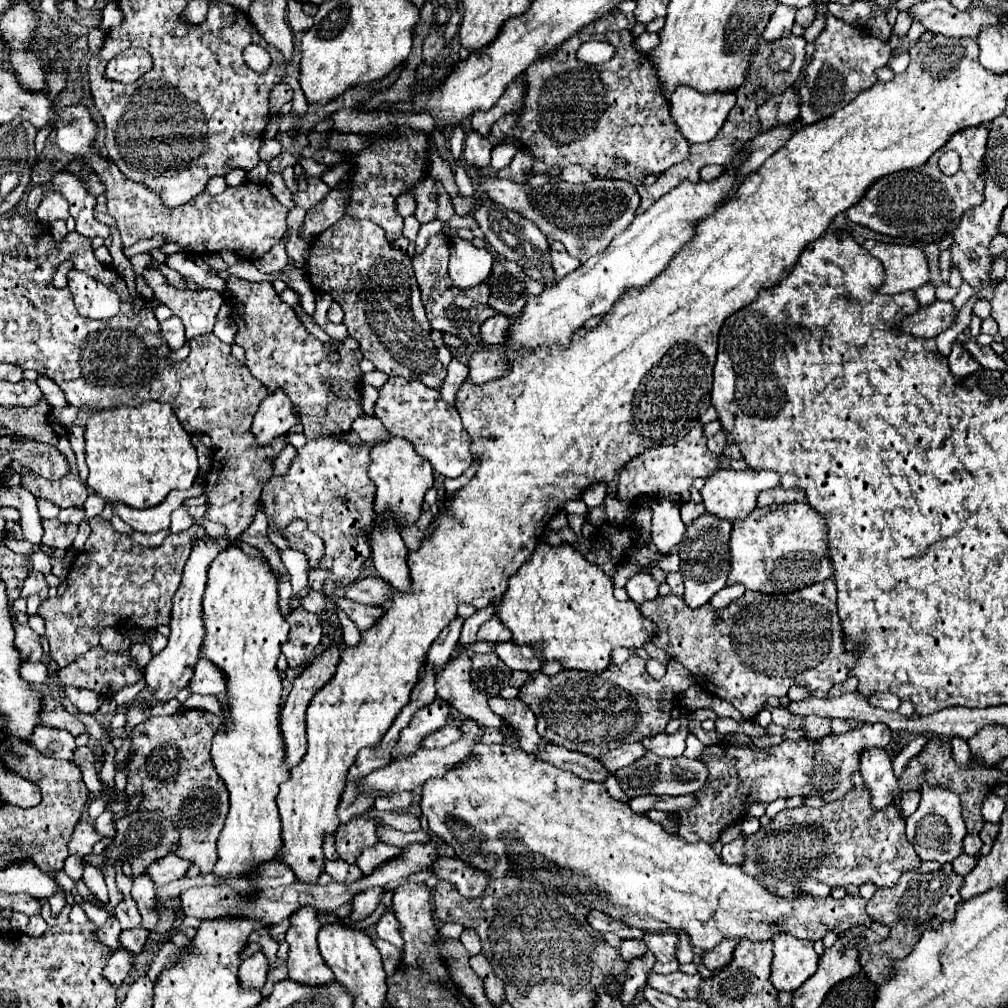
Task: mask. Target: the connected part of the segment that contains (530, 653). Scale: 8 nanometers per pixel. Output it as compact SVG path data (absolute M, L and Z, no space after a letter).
M498 642L498 644L494 644L494 654L504 664L508 664L510 670L536 672L542 666L540 658L536 656L534 648L530 648L530 646L518 646L514 642Z

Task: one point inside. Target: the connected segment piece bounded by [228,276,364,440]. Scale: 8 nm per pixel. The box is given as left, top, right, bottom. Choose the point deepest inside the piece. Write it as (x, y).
(281, 353)

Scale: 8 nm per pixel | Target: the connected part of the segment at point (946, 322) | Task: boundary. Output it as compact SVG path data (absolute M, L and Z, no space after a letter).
M936 300L930 306L920 308L912 316L906 316L900 322L900 330L908 332L916 338L934 338L940 332L944 332L952 322L956 320L956 310L952 302L940 302Z

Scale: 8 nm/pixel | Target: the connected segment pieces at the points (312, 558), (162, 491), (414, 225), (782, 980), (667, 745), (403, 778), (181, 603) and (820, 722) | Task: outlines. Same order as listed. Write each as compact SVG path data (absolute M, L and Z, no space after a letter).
M292 520L292 524L284 528L282 536L288 540L288 546L292 550L300 550L306 554L310 570L318 568L324 556L324 542L314 532L310 532L308 526L302 524L302 520Z
M144 402L138 408L120 406L114 410L94 412L86 422L86 464L90 470L88 488L100 494L106 502L124 502L130 508L144 510L160 504L172 490L186 490L194 484L198 474L198 458L192 436L180 426L170 404L164 402Z
M414 216L404 218L404 232L402 232L404 238L408 238L410 242L414 242L416 236L418 236L418 230L420 230L420 224L418 224L418 220Z
M776 934L772 942L772 986L776 986L778 992L794 992L818 968L818 954L814 952L814 944L788 934Z
M682 726L678 728L674 734L666 736L666 734L656 734L656 736L648 736L642 740L642 746L648 750L648 752L654 752L656 756L664 756L664 758L676 758L676 756L682 756L684 752L684 742L686 742L686 736L690 734L688 726Z
M464 720L462 726L460 726L460 740L456 740L454 744L446 746L446 748L434 748L434 750L426 750L426 748L418 748L416 752L412 752L412 756L404 758L404 760L396 760L396 762L390 762L388 766L380 768L380 770L374 770L372 774L368 774L362 782L360 782L360 788L362 790L378 790L378 792L402 792L402 790L416 790L420 788L428 778L440 778L444 776L444 772L448 772L448 768L454 768L458 762L466 760L472 752L472 746L478 744L482 740L482 734L484 734L484 726L474 722L474 720Z
M208 538L208 540L198 540L192 548L192 554L184 566L184 576L180 582L180 588L176 590L172 598L172 616L170 616L170 638L168 646L158 652L150 664L144 668L144 678L150 688L150 694L158 702L168 702L176 698L176 694L190 682L193 676L196 660L200 658L200 646L204 638L204 624L202 624L202 596L206 588L206 572L212 560L218 556L222 548L226 548L230 542L226 538Z
M806 716L802 722L802 732L806 738L816 740L820 736L828 736L830 730L830 718L822 718L822 716Z

